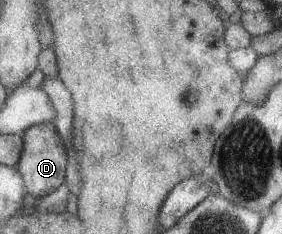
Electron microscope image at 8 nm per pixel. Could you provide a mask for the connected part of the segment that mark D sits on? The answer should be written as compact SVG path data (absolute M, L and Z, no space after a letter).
M52 122L29 128L24 136L24 150L18 169L24 176L26 192L35 198L43 198L55 193L67 183L67 168L71 164L67 144Z

